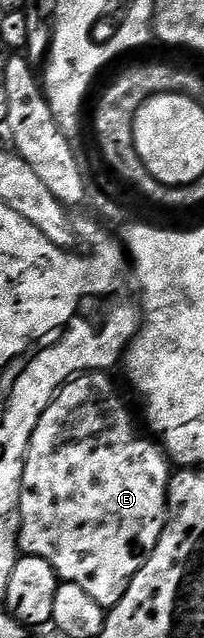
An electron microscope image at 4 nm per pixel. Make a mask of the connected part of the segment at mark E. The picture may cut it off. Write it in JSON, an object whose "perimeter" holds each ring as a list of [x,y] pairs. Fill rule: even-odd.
{"perimeter":[[[88,371],[71,378],[66,385],[59,388],[55,398],[45,407],[33,435],[29,439],[27,458],[23,464],[23,478],[19,492],[19,548],[28,557],[45,559],[53,567],[60,582],[81,587],[81,591],[89,591],[89,595],[104,611],[121,603],[121,595],[129,587],[133,575],[147,561],[147,556],[157,547],[157,539],[161,539],[163,524],[167,522],[167,488],[173,476],[169,458],[154,440],[139,437],[139,429],[131,418],[131,409],[123,402],[119,389],[115,386],[112,374],[107,371]]]}

